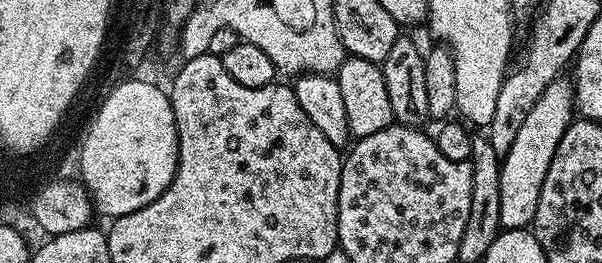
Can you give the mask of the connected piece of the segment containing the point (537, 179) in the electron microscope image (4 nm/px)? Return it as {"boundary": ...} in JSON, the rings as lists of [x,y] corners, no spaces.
{"boundary":[[[559,77],[554,80],[540,101],[536,101],[532,113],[524,120],[524,126],[516,133],[512,149],[501,156],[500,169],[500,221],[507,231],[520,231],[529,228],[536,217],[536,205],[540,205],[540,189],[544,189],[544,177],[548,177],[548,165],[556,157],[556,145],[560,137],[570,128],[576,118],[574,85],[569,78]]]}

